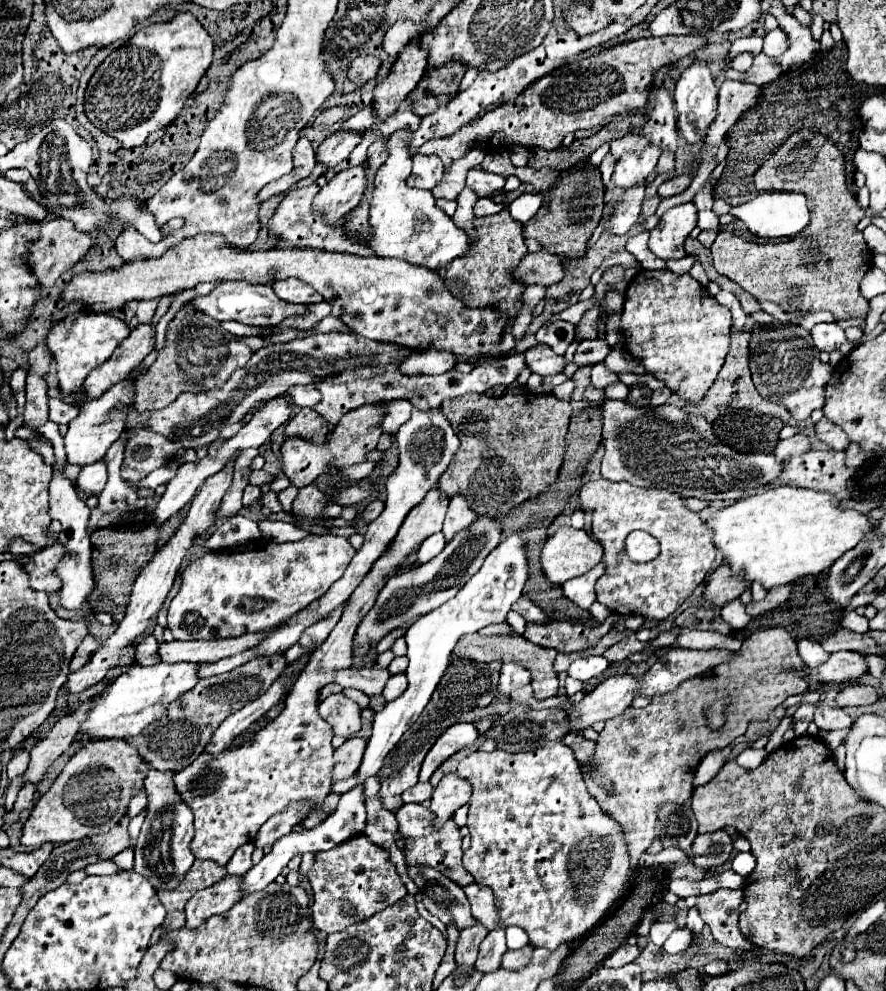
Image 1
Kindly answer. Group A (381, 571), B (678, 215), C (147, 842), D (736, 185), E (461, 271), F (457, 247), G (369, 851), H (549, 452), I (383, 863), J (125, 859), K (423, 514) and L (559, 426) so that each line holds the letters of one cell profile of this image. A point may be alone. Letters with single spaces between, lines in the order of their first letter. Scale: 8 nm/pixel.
A K
B
C
D
E
F
G I
H L
J

